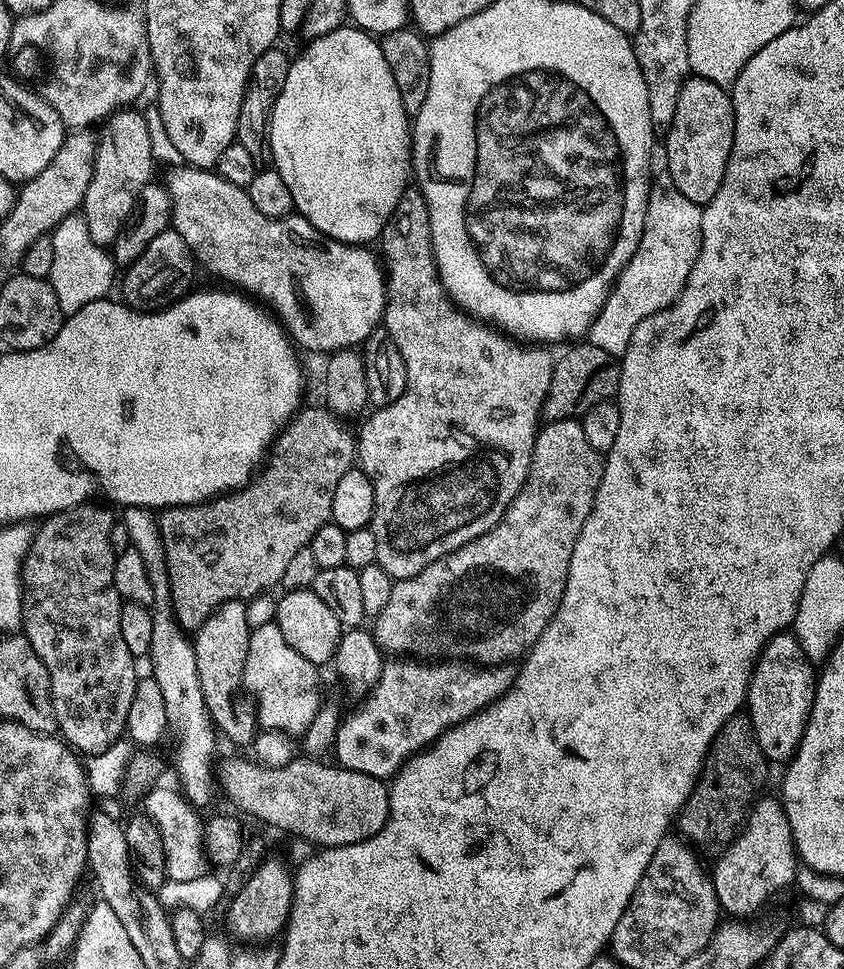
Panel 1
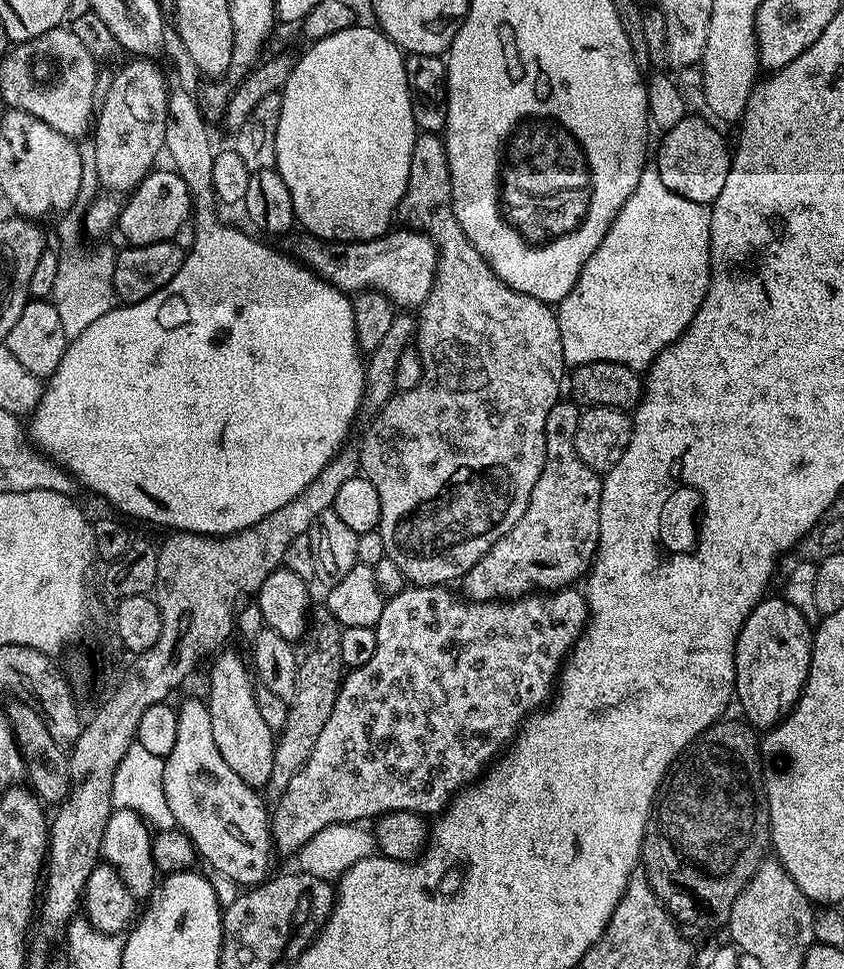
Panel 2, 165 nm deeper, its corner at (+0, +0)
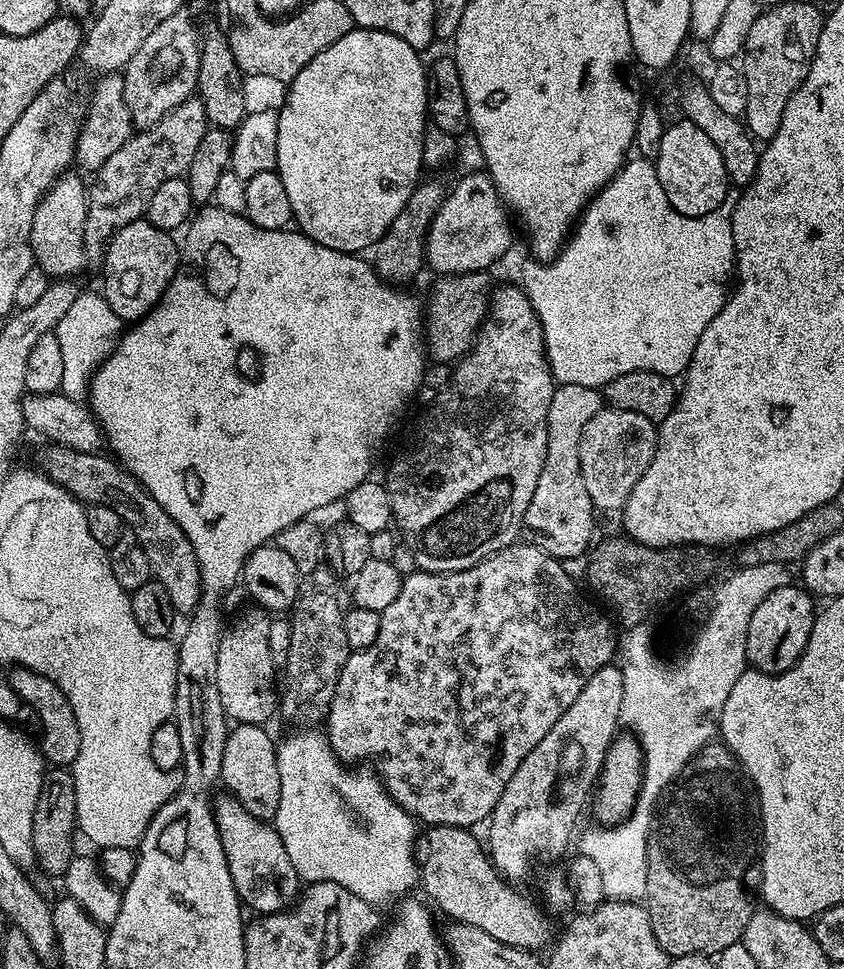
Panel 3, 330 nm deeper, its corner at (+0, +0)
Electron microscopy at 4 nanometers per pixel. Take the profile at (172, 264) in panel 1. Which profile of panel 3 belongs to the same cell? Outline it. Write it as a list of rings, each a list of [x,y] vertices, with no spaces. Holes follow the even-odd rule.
[[[141,218],[122,226],[108,239],[108,247],[104,249],[102,265],[104,264],[104,300],[118,314],[122,322],[139,322],[154,308],[167,290],[168,283],[176,276],[176,270],[182,263],[182,252],[178,247],[178,240],[173,233],[163,232],[154,226],[147,218]]]

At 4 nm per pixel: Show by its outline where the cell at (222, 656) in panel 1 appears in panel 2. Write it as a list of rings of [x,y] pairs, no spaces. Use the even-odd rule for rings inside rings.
[[[224,651],[215,653],[216,661],[208,672],[206,703],[210,714],[210,726],[214,729],[214,746],[218,746],[223,760],[230,766],[230,770],[234,770],[234,774],[238,774],[238,778],[242,778],[242,782],[260,790],[270,778],[278,740],[274,731],[262,718],[262,710],[256,701],[258,688],[245,657],[243,660],[236,652]]]

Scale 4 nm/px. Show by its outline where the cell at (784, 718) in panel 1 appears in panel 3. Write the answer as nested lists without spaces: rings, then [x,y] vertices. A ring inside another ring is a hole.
[[[789,586],[779,588],[758,605],[758,610],[750,618],[750,630],[746,634],[746,654],[751,667],[760,672],[785,672],[798,662],[798,658],[806,650],[806,642],[810,638],[812,624],[816,621],[818,611],[811,592],[803,587]]]

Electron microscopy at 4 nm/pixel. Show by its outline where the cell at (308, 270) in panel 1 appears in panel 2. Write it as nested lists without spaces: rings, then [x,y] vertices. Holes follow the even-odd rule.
[[[389,230],[376,240],[357,240],[355,244],[325,242],[315,238],[308,238],[305,239],[305,244],[300,248],[301,257],[299,256],[299,259],[307,267],[311,268],[317,276],[320,276],[323,280],[329,280],[341,292],[355,294],[375,290],[381,292],[388,300],[391,300],[397,309],[416,310],[426,302],[426,298],[436,281],[436,258],[438,253],[434,242],[424,233],[411,230],[396,231]]]

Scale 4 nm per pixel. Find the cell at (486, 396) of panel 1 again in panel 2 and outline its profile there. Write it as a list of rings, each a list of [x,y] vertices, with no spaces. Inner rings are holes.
[[[424,130],[417,135],[414,142],[414,150],[410,154],[410,178],[406,182],[406,194],[402,194],[402,202],[398,209],[398,220],[401,225],[407,226],[413,232],[422,232],[424,235],[434,242],[436,251],[438,253],[436,258],[436,281],[430,290],[430,294],[426,298],[426,302],[420,305],[418,309],[418,319],[416,322],[416,335],[414,337],[414,350],[420,355],[422,362],[422,378],[418,382],[418,386],[413,388],[405,388],[397,391],[395,394],[387,397],[383,401],[384,409],[377,414],[372,420],[372,425],[364,432],[364,441],[358,444],[358,455],[360,457],[360,472],[370,482],[374,482],[374,490],[378,490],[378,502],[382,502],[382,514],[380,515],[380,527],[378,529],[380,537],[382,538],[382,546],[384,547],[384,554],[387,559],[394,562],[394,566],[398,566],[398,570],[402,570],[405,581],[411,582],[416,586],[448,586],[451,585],[451,580],[459,581],[466,573],[473,568],[482,557],[488,553],[490,546],[494,546],[494,542],[498,542],[498,538],[502,538],[507,532],[514,527],[518,522],[518,518],[522,518],[522,514],[526,510],[526,506],[530,502],[530,490],[534,490],[534,482],[538,482],[538,474],[544,465],[546,458],[546,418],[550,414],[550,410],[556,405],[556,401],[561,399],[562,392],[560,392],[560,383],[565,383],[566,365],[564,363],[564,355],[562,354],[562,338],[558,330],[558,322],[556,321],[555,311],[549,305],[543,304],[538,298],[530,298],[526,294],[522,294],[518,290],[514,290],[510,286],[506,286],[506,282],[499,280],[492,272],[492,268],[484,261],[482,254],[478,254],[478,250],[466,238],[466,234],[460,226],[458,220],[454,218],[454,210],[452,209],[452,183],[450,182],[450,172],[448,170],[448,159],[446,158],[446,150],[444,149],[444,141],[435,131]]]

